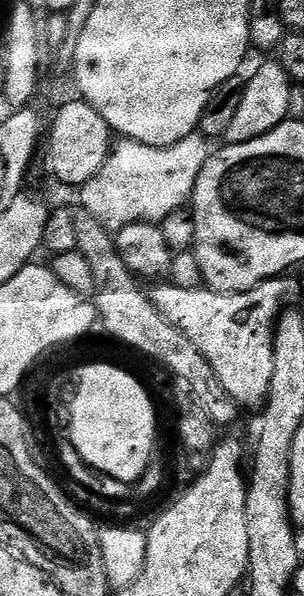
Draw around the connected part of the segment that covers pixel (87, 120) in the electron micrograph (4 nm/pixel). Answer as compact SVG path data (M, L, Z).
M83 100L61 106L54 114L52 127L49 125L46 130L48 151L44 154L44 162L62 185L79 188L99 172L102 164L106 164L110 149L108 125L99 112Z

